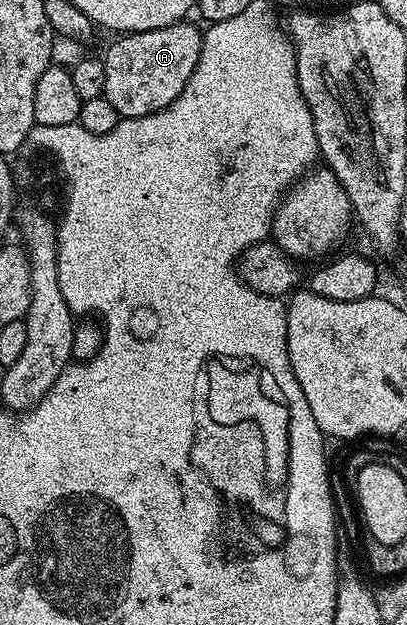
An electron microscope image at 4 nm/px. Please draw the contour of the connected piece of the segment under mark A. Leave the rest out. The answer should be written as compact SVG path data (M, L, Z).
M190 22L169 24L156 30L143 32L127 32L119 35L118 40L107 52L104 52L104 95L112 106L116 106L119 117L147 116L153 112L164 110L188 86L196 66L200 62L204 32Z

